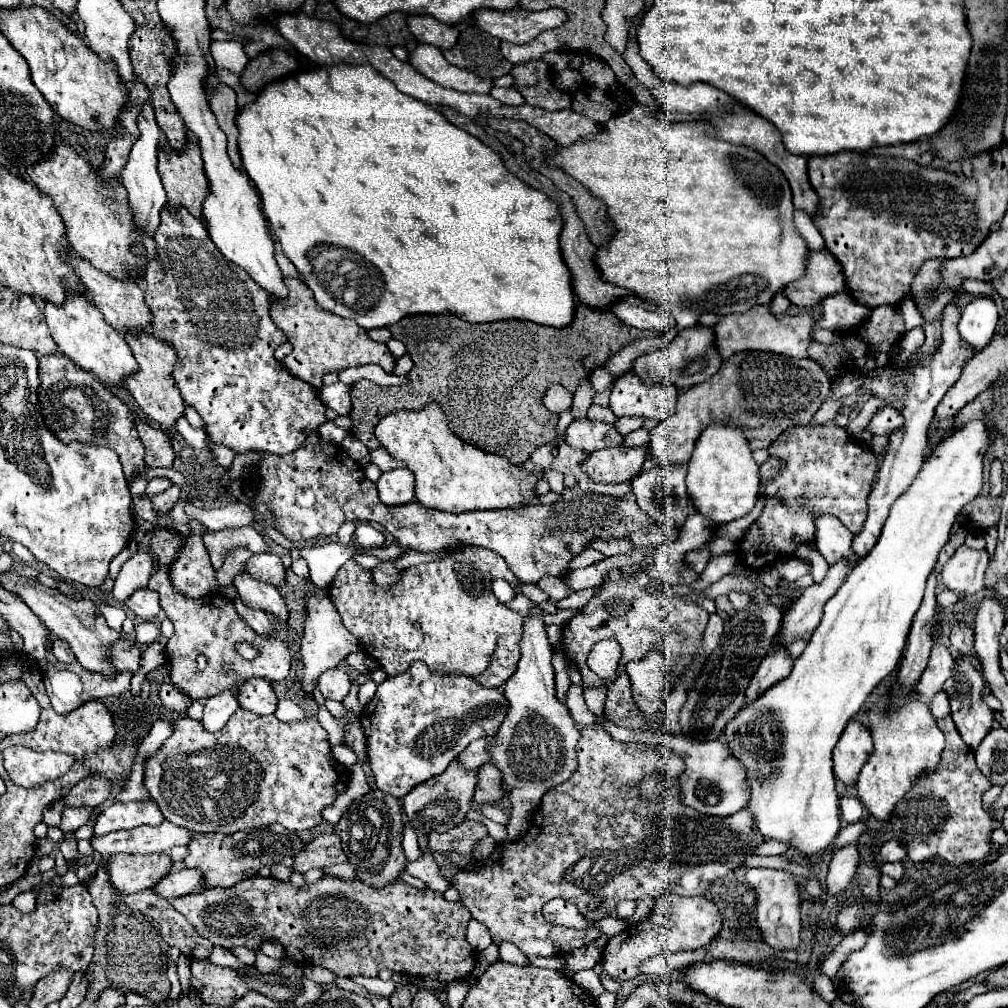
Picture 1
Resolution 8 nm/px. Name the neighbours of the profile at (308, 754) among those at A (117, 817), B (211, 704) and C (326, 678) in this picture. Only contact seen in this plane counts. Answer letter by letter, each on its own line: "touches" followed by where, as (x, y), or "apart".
A: touches (159, 808)
B: touches (222, 726)
C: apart

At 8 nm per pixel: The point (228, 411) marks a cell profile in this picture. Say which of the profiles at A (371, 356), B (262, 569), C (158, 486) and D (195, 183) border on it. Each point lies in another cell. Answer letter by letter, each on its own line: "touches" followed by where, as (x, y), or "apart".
A: touches (275, 323)
B: apart
C: apart
D: touches (185, 208)

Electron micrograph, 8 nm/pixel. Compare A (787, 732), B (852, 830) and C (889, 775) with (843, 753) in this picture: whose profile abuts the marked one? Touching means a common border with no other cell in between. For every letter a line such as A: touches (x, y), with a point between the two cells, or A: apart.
A: touches (833, 749)
B: apart
C: touches (869, 755)

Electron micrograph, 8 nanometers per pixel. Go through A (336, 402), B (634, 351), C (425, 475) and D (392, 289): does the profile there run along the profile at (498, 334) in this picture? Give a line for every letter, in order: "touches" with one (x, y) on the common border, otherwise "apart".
A: touches (350, 400)
B: touches (627, 344)
C: touches (449, 428)
D: touches (489, 321)

